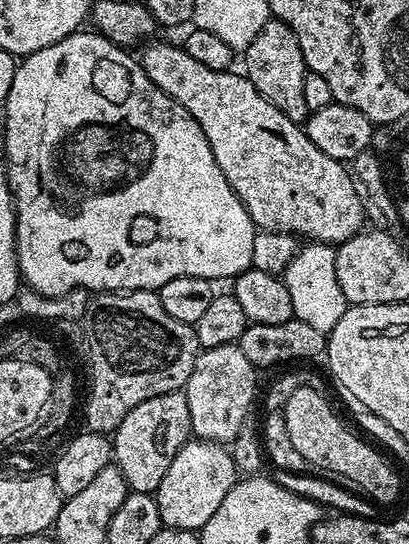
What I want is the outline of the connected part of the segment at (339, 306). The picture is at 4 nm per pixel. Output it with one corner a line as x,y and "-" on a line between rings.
309,242
302,246
305,247
288,261
281,279
291,295
294,319
310,325
320,334
328,335
347,309
345,297
335,276
334,264
337,252
332,245
323,242

